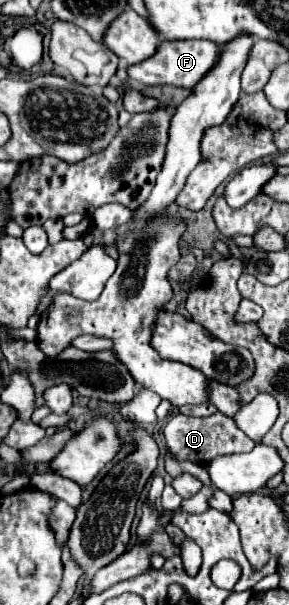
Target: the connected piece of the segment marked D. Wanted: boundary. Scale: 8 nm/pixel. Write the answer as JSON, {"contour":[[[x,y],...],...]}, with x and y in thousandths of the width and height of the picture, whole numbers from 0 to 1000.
{"contour":[[[747,681],[727,691],[671,691],[626,683],[609,684],[574,701],[567,724],[574,724],[574,737],[581,737],[581,744],[588,744],[588,750],[595,750],[602,760],[657,760],[657,764],[699,764],[699,767],[720,767],[747,754],[865,747],[886,737],[879,727],[865,727],[817,704],[810,691],[775,688],[768,681]]]}

